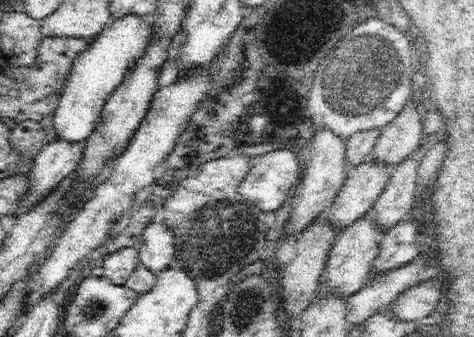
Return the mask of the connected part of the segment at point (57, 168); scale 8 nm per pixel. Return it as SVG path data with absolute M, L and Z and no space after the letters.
M63 139L47 143L34 159L29 174L29 190L21 202L18 214L21 214L38 203L47 194L55 191L68 177L72 177L83 160L85 142L69 143Z

